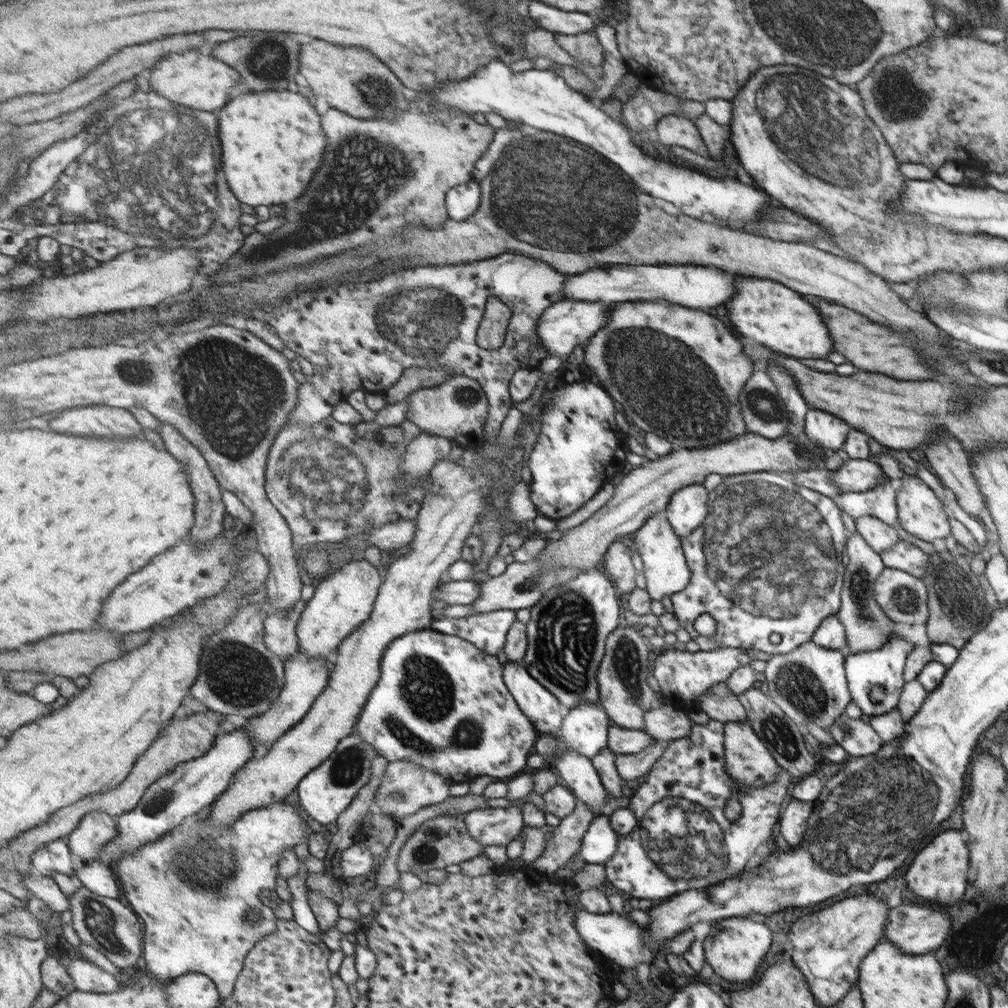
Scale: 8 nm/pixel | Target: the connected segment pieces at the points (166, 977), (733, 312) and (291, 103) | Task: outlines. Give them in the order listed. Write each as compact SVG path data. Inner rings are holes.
M291 800L288 802L276 802L265 808L250 810L250 812L248 812L243 819L239 819L239 822L231 829L213 825L205 812L194 815L193 817L187 817L183 825L175 829L175 831L167 833L165 837L161 837L161 839L153 843L147 843L145 846L141 846L141 849L139 849L137 853L125 855L125 857L119 861L119 864L117 864L117 878L119 878L121 882L120 886L123 889L125 900L127 900L132 910L137 913L144 922L144 960L147 972L161 983L169 983L171 980L175 980L188 973L199 972L209 976L209 978L215 982L217 992L220 992L222 998L221 1003L223 1003L225 999L230 998L230 996L234 994L239 976L242 975L247 955L251 952L251 949L256 946L259 940L275 932L278 927L279 919L275 916L275 912L272 910L273 908L269 908L269 906L265 906L265 904L261 902L261 894L264 896L267 895L266 892L268 891L277 891L277 876L279 876L279 864L281 858L283 858L283 854L285 854L287 850L293 850L297 844L308 844L311 834L313 834L313 830L303 822L303 818L299 816L297 803L295 800ZM248 909L251 909L251 912L256 911L260 914L260 919L254 922L247 921Z
M739 276L734 282L734 292L724 307L731 326L740 332L740 336L752 338L772 352L800 361L823 358L831 352L831 340L821 324L818 308L794 289L779 284L779 281Z
M279 89L281 92L251 92L243 98L233 100L219 114L219 132L223 146L223 170L230 189L238 199L255 208L276 204L285 206L302 196L303 190L313 180L317 168L323 162L327 138L321 126L321 116L315 106L294 89Z

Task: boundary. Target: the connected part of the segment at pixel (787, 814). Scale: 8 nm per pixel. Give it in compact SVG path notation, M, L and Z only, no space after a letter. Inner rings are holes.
M792 798L783 808L777 834L787 842L789 848L797 848L801 844L801 838L805 834L808 816L811 812L810 807L811 804Z

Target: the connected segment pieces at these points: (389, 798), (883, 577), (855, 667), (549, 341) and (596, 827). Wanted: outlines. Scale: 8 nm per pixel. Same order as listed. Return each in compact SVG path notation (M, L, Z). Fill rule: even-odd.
M400 760L389 763L381 786L376 792L373 807L374 810L380 809L383 814L396 819L415 814L425 806L441 804L449 798L451 792L452 783L438 772L408 760Z
M884 566L874 582L874 599L892 622L915 626L927 618L925 588L910 573Z
M900 635L891 636L882 644L882 647L870 651L849 653L849 650L844 650L846 685L851 700L855 701L862 714L869 717L882 715L897 707L899 690L902 690L901 686L904 686L903 680L901 680L901 670L903 670L903 662L907 658L905 654L909 654L911 650L913 650L913 644ZM872 686L881 686L885 689L885 696L880 702L873 703L867 696L867 692Z
M564 298L562 301L550 306L539 319L537 332L545 349L551 353L551 357L560 357L563 361L571 355L575 346L583 344L591 335L606 323L610 313L610 304L597 302L585 302Z
M608 812L595 816L581 838L578 856L588 864L603 865L613 858L617 834L609 828Z

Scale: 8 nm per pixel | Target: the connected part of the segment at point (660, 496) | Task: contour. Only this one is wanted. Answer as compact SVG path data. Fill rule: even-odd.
M743 433L734 439L723 441L719 444L711 445L703 448L674 448L671 452L660 457L651 457L649 461L641 463L641 466L632 468L624 472L623 478L614 486L613 494L606 503L596 510L587 520L583 521L579 526L564 531L563 538L559 540L548 540L547 546L535 557L542 560L552 560L558 562L562 566L567 566L574 570L593 569L600 565L604 558L604 552L615 540L625 540L627 534L635 532L647 518L655 513L664 512L669 505L670 497L676 491L682 490L691 484L702 484L708 475L734 476L741 474L749 474L751 472L773 471L790 473L828 466L828 460L823 460L823 455L830 457L833 451L821 448L818 444L809 444L809 449L800 442L795 442L791 437L782 435L773 440L764 436L753 433Z

